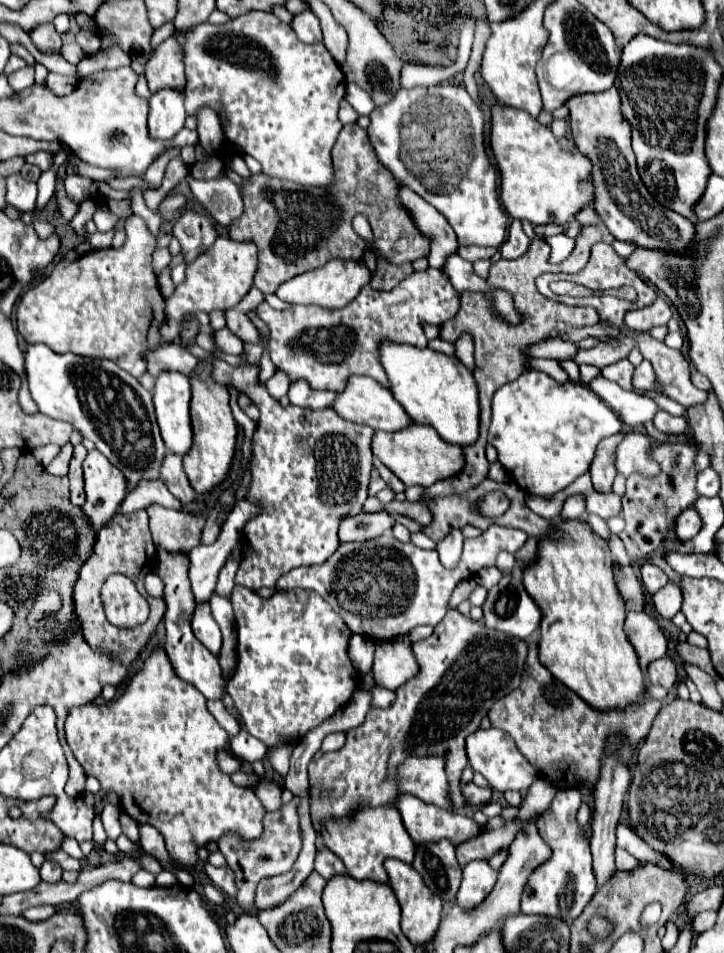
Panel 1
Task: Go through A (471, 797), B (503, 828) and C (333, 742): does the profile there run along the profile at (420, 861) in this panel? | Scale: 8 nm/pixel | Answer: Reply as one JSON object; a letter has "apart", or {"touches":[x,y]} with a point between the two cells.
{"A":"apart","B":{"touches":[457,858]},"C":"apart"}

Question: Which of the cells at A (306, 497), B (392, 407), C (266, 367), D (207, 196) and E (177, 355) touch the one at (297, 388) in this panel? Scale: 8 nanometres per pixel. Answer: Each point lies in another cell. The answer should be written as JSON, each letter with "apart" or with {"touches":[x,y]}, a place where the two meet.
{"A":{"touches":[309,407]},"B":{"touches":[334,399]},"C":"apart","D":"apart","E":"apart"}

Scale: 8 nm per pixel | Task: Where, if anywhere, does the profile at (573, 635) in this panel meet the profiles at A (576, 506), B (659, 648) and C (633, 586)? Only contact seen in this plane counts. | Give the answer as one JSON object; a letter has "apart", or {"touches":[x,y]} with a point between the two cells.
{"A":{"touches":[570,520]},"B":{"touches":[632,643]},"C":{"touches":[620,594]}}

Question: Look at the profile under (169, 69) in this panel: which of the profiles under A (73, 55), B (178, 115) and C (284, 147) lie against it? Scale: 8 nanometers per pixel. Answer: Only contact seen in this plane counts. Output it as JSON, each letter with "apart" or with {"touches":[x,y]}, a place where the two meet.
{"A":"apart","B":{"touches":[168,87]},"C":{"touches":[182,59]}}

